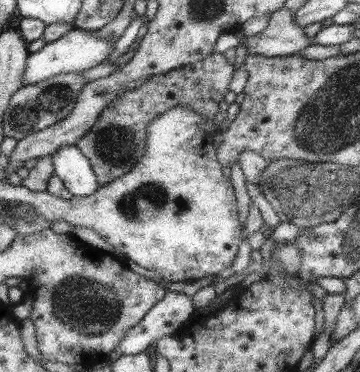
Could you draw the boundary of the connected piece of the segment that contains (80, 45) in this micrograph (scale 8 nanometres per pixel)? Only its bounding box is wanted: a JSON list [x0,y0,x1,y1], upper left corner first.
[23,28,116,86]

